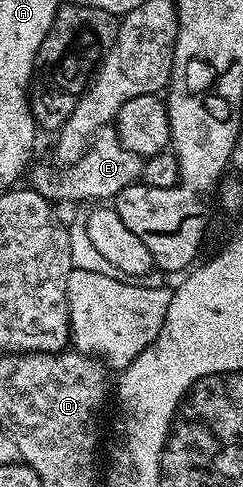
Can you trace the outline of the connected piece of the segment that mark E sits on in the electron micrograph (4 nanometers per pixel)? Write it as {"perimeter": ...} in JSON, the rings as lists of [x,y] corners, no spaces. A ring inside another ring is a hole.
{"perimeter":[[[110,124],[93,135],[89,146],[85,149],[85,155],[68,168],[52,170],[49,166],[34,165],[31,170],[31,175],[33,174],[31,186],[53,204],[113,200],[119,192],[123,192],[123,188],[142,181],[142,163],[143,159],[138,154],[123,148],[117,135],[116,125]]]}

